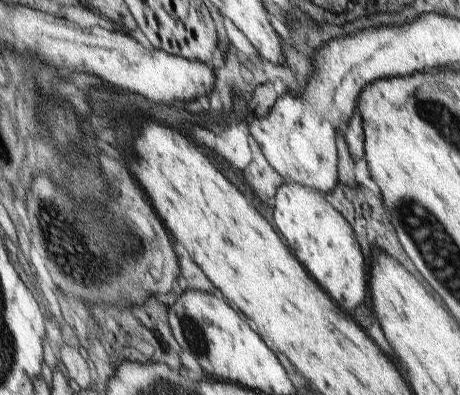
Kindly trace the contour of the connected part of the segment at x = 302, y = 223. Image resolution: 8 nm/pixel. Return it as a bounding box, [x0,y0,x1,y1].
[273,183,366,313]

